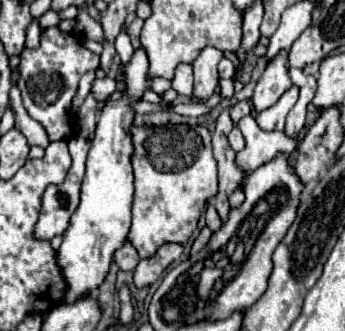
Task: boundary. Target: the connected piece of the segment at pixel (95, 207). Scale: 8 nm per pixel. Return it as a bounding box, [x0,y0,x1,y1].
[57,47,149,303]

